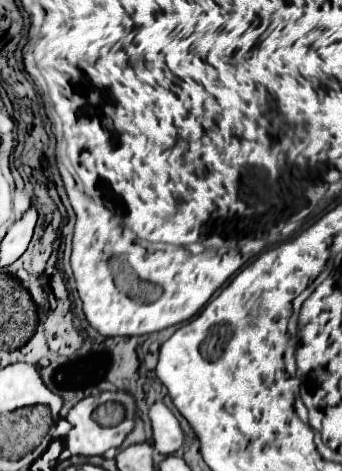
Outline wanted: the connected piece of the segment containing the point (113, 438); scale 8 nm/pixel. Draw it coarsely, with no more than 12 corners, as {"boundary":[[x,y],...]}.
{"boundary":[[119,393],[85,397],[69,413],[63,445],[71,455],[103,455],[119,447],[133,419],[101,427],[97,405]]}

